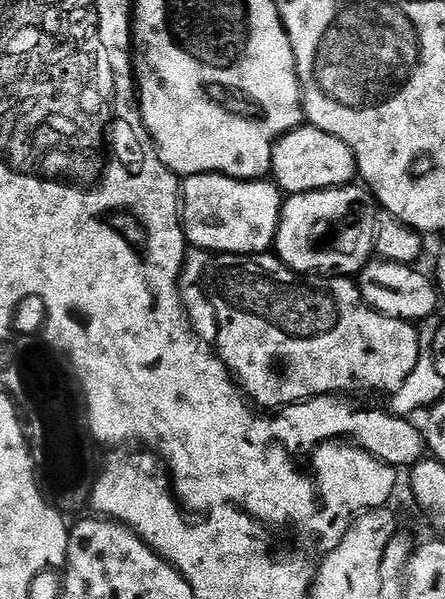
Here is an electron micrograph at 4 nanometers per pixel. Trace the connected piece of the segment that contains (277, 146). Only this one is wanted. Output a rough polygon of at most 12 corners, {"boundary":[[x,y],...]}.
{"boundary":[[302,125],[273,144],[286,196],[348,187],[357,162],[339,137]]}

